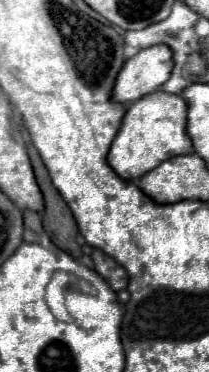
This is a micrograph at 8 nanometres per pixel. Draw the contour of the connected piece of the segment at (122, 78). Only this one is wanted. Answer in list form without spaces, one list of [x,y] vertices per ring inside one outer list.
[[[151,46],[129,58],[115,78],[111,100],[131,104],[145,94],[155,92],[171,74],[171,54],[167,46]]]

